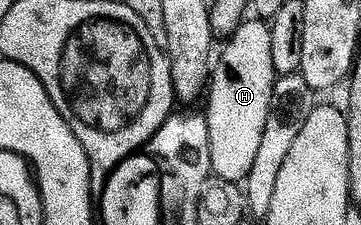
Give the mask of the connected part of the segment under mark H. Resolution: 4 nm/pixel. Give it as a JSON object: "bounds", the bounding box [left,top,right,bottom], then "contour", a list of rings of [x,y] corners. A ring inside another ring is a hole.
{"bounds":[204,19,275,184],"contour":[[[246,19],[241,27],[228,37],[226,44],[229,45],[226,46],[221,61],[218,64],[216,61],[211,72],[211,83],[207,88],[209,112],[204,113],[204,118],[209,127],[209,153],[213,163],[212,175],[219,180],[241,184],[248,180],[251,166],[255,166],[255,158],[258,157],[259,146],[262,145],[264,127],[267,126],[269,107],[272,104],[275,71],[272,64],[270,25],[264,19]]]}

